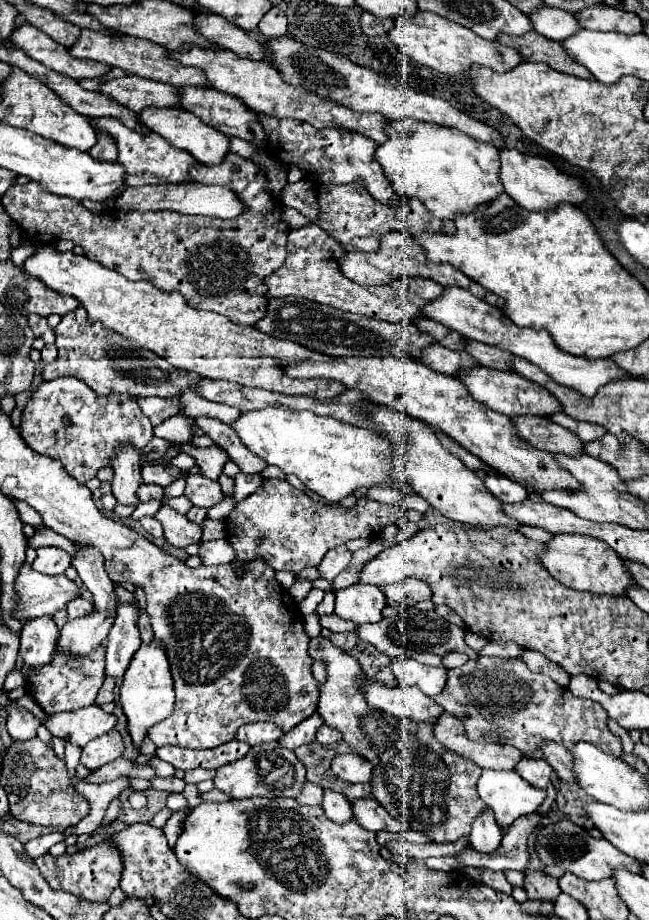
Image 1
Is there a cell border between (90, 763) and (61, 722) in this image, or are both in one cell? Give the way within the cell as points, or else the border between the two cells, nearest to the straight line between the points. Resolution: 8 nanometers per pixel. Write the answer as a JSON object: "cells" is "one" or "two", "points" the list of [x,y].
{"cells":"two","points":[[82,748],[89,741],[115,728]]}

